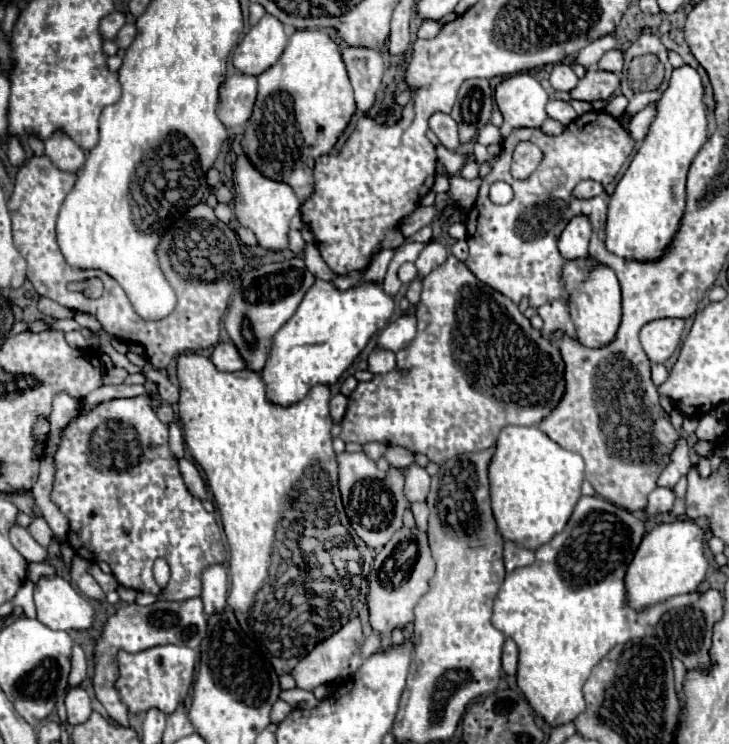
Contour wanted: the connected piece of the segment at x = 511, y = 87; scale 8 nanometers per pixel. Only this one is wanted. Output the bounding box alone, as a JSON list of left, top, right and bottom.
[494,72,548,138]

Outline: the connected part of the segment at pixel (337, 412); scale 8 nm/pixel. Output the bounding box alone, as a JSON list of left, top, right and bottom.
[330,394,348,422]

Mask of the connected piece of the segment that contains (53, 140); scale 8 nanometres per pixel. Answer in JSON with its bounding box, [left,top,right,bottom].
[44,132,86,174]

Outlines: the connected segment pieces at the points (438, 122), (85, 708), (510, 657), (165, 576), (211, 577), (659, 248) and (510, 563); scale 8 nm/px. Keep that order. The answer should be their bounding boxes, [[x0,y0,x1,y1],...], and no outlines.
[[430,114,460,150],[66,686,92,726],[502,638,518,676],[153,559,170,588],[202,564,228,616],[606,66,708,262],[504,542,534,574]]

